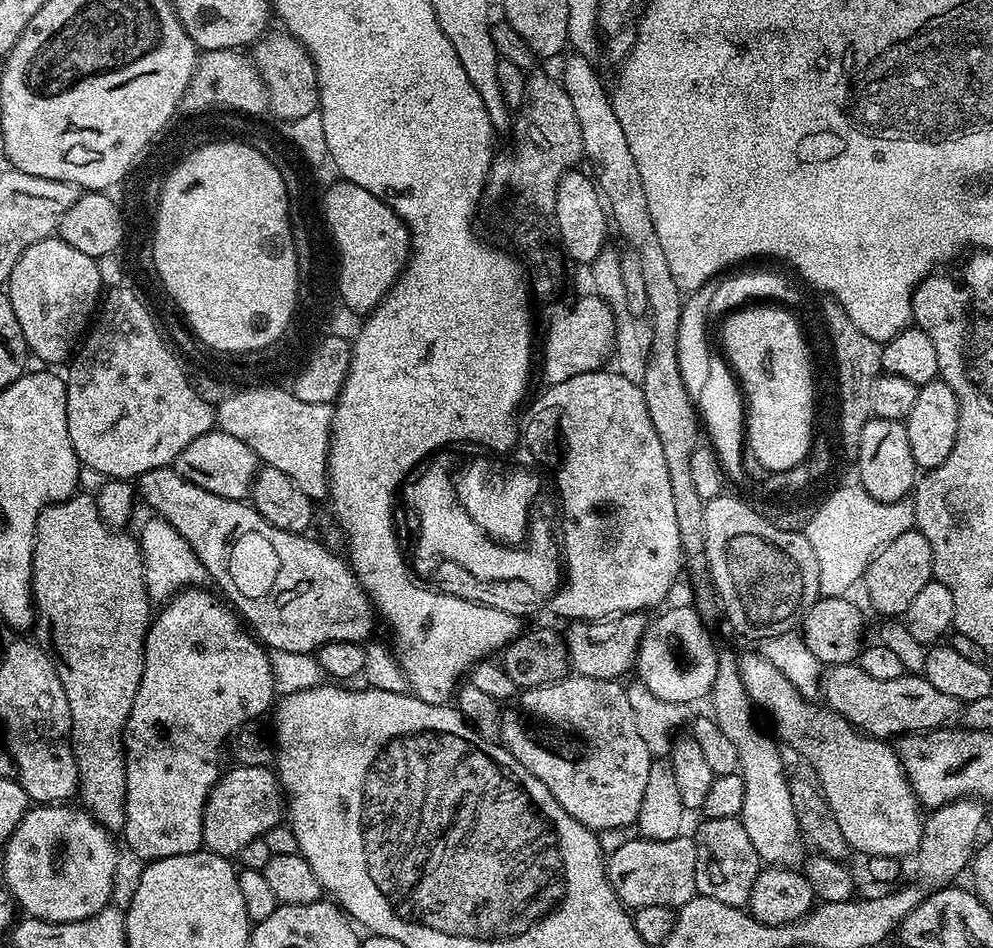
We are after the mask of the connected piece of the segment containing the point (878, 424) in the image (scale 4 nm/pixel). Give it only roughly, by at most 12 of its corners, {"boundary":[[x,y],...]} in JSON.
{"boundary":[[903,420],[866,422],[854,465],[883,504],[913,495],[918,469]]}

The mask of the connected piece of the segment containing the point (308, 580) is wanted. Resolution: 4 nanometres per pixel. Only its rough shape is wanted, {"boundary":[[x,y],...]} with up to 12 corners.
{"boundary":[[172,466],[138,496],[267,649],[360,644],[343,557]]}

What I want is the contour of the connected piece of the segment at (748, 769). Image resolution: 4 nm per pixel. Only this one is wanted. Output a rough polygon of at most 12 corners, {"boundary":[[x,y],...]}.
{"boundary":[[735,651],[718,655],[712,719],[738,750],[738,818],[765,865],[805,855],[781,745],[763,736]]}

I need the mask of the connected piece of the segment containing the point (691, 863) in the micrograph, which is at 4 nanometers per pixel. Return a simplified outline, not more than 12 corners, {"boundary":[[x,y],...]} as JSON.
{"boundary":[[643,838],[606,860],[621,904],[679,910],[697,895],[696,841]]}

